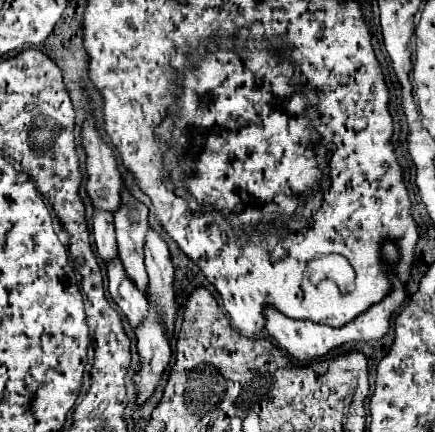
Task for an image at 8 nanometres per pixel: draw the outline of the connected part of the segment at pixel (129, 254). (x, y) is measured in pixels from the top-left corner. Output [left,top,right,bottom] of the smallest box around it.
[114,188,148,292]

